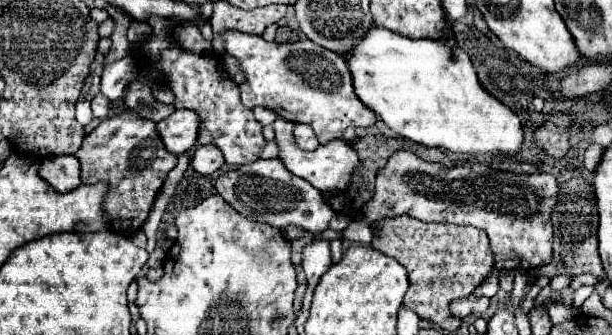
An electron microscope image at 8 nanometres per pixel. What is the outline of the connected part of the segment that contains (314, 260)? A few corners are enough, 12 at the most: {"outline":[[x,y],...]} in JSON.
{"outline":[[315,239],[303,247],[307,277],[305,299],[331,265],[329,241]]}

